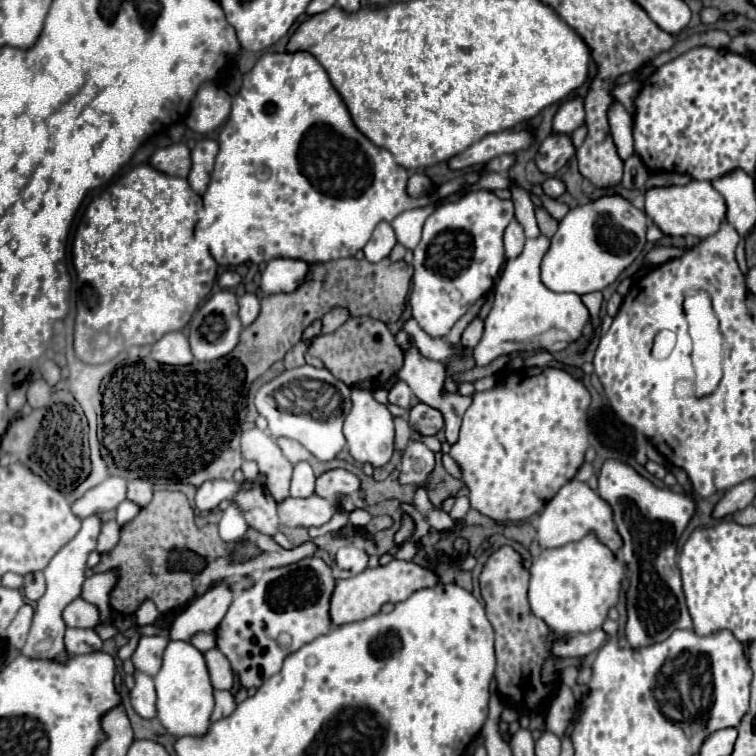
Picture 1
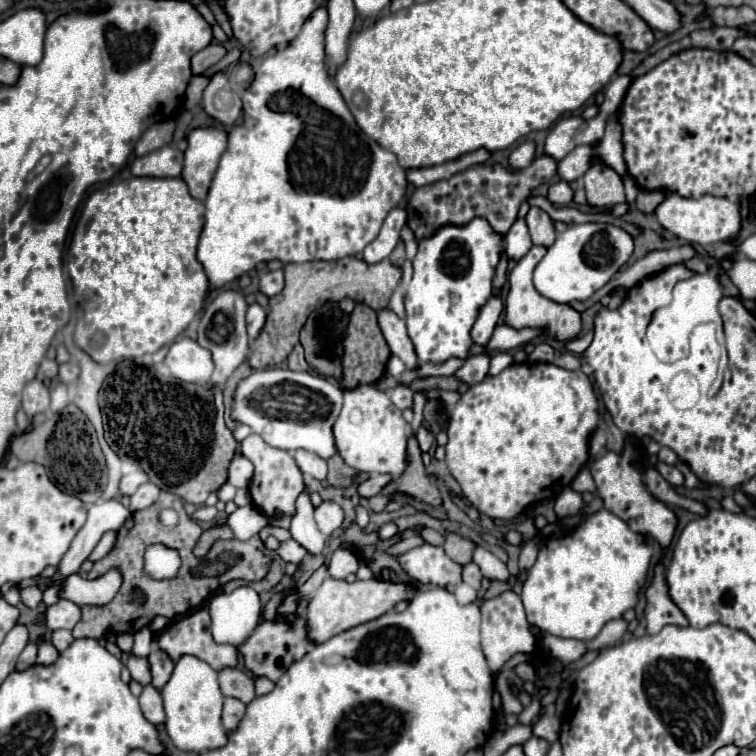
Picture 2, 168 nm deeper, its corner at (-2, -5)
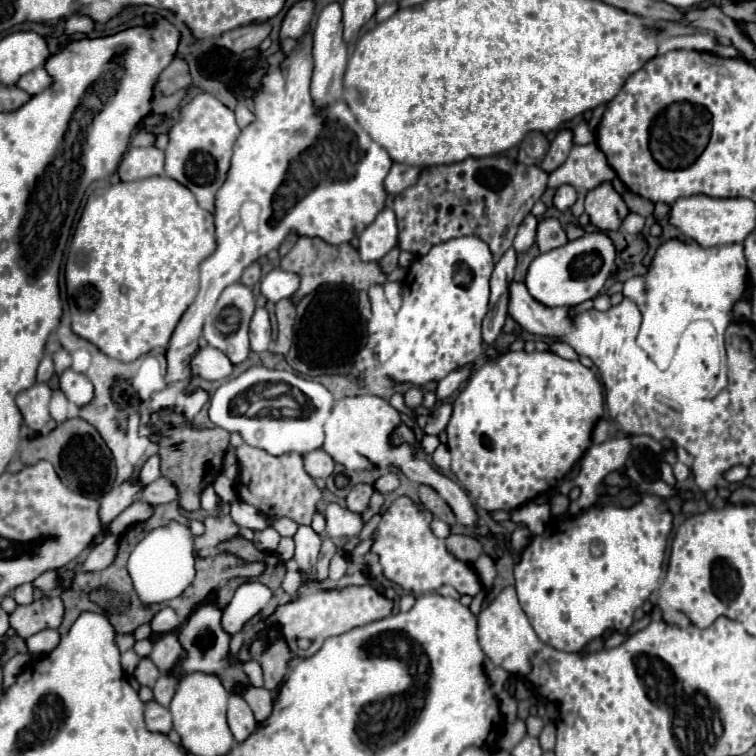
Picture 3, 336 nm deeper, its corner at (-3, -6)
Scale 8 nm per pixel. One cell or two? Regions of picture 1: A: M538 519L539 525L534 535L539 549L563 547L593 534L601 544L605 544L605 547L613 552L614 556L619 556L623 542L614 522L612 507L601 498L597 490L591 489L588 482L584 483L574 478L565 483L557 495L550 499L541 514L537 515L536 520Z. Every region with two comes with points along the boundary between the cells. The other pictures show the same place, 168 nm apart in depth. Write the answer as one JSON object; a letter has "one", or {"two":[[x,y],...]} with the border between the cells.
{"A":"one"}

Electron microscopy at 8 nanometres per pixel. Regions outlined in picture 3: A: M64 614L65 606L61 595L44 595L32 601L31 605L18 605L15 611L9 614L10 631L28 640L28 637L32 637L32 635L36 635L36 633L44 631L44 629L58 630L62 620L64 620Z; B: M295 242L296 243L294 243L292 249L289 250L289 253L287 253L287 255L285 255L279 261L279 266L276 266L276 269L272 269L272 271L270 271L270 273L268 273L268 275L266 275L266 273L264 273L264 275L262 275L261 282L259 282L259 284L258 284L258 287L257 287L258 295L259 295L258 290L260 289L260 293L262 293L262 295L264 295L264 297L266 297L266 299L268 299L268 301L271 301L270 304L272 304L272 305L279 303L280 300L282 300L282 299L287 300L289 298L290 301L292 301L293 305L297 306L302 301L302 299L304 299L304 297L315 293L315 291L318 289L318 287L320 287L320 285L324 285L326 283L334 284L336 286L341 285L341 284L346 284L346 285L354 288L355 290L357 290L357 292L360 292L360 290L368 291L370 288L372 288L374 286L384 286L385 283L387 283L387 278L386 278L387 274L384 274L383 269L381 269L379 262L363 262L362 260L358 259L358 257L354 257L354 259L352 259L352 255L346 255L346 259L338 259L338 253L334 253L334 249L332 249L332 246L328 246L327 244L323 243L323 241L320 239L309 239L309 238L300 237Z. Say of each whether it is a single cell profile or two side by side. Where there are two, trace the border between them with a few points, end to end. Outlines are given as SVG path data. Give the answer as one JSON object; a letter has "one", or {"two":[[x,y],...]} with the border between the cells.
{"A":"one","B":{"two":[[278,266],[292,272],[299,279],[296,290],[289,298]]}}

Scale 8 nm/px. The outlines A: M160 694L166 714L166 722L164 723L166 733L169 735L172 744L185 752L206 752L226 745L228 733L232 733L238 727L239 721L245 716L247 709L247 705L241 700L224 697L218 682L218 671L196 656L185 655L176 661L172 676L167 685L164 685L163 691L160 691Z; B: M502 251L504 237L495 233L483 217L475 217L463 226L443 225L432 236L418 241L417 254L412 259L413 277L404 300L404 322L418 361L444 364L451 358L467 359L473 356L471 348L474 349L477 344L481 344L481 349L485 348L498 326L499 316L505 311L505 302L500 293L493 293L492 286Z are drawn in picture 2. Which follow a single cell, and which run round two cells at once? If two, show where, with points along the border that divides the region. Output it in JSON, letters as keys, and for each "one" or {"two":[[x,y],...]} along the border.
{"A":{"two":[[224,697],[221,709],[221,723],[228,732]]},"B":{"two":[[492,292],[480,308],[478,316],[470,329],[469,334],[473,346]]}}

